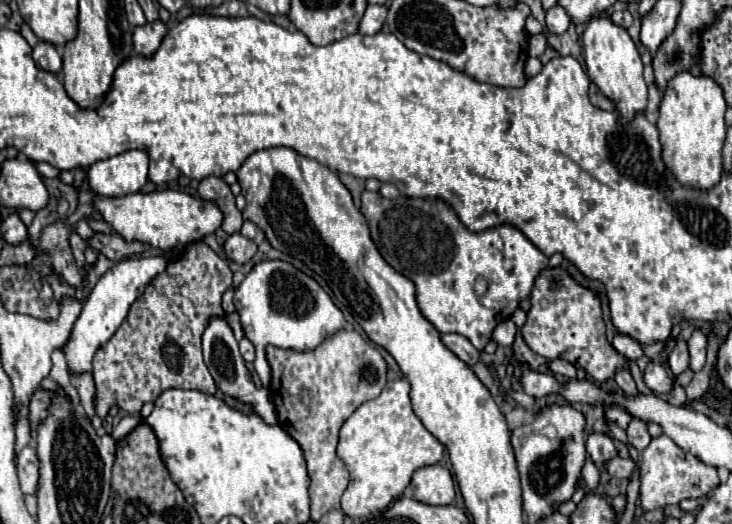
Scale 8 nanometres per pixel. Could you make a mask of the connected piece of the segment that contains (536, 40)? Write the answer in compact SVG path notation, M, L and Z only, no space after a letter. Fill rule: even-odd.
M546 35L530 37L530 57L540 57L546 51Z

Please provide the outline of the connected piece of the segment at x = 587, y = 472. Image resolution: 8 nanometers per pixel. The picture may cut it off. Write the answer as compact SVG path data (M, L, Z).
M589 458L582 469L582 477L589 489L594 489L599 483L600 473Z

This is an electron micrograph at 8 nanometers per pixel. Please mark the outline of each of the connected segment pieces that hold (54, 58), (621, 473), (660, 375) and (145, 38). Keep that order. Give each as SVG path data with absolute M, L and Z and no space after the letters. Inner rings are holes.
M40 41L34 47L34 63L38 69L54 73L54 75L58 75L62 69L62 57L58 49L52 43L44 43L44 41Z
M616 457L616 459L612 459L612 463L608 463L608 473L616 479L630 479L636 469L638 469L638 465L632 457L628 457L628 459Z
M648 363L644 371L644 381L654 393L670 393L674 389L674 381L668 371L658 363Z
M162 21L146 23L134 29L134 53L142 57L152 57L166 35L166 25Z

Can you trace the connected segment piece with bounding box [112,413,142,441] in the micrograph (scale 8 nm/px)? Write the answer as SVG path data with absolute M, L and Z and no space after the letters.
M136 413L136 415L126 415L126 417L122 417L120 419L120 423L114 427L114 431L112 431L112 437L118 441L118 439L122 439L124 435L128 435L138 423L142 421L142 417Z

